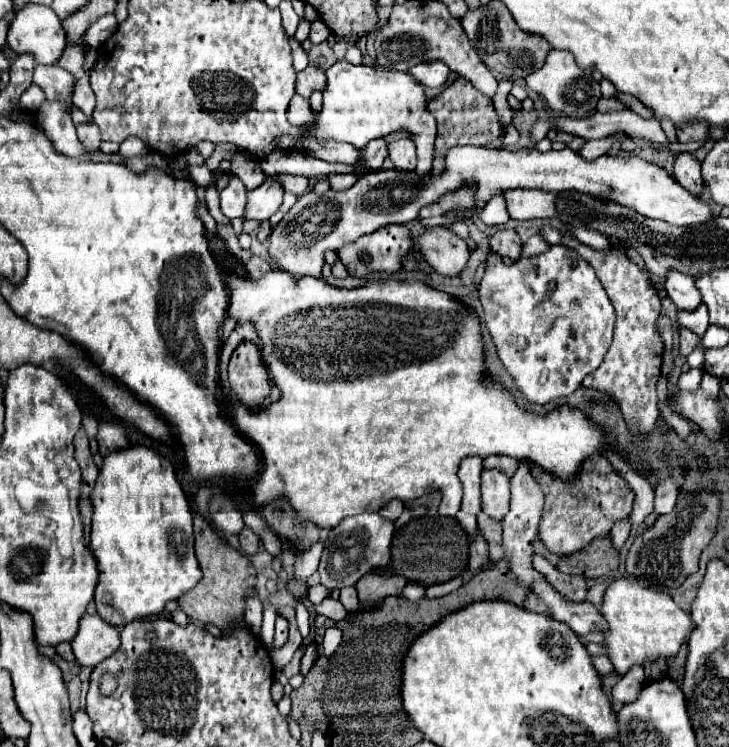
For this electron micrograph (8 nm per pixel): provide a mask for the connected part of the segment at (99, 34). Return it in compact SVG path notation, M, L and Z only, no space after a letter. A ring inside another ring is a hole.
M107 14L87 28L87 34L83 34L83 46L99 48L107 38L111 38L115 30L117 30L117 18L115 14Z

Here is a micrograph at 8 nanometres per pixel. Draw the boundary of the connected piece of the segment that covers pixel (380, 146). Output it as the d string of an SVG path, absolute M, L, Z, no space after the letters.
M379 138L379 140L371 140L367 146L361 148L359 164L365 168L365 172L377 172L381 170L381 164L385 158L387 158L387 142Z

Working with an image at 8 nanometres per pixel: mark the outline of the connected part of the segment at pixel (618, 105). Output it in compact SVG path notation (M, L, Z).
M601 98L599 100L599 104L597 104L597 110L599 112L615 112L615 110L623 110L623 108L627 108L621 100L617 100L617 98Z

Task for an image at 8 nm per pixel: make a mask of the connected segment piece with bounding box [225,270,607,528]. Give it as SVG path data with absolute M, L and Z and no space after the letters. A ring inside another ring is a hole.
M269 270L265 276L261 276L259 280L247 280L247 278L239 278L239 276L235 276L235 274L231 274L231 276L227 276L225 278L225 284L227 284L227 290L229 290L229 306L227 306L227 316L229 318L233 318L237 324L245 324L245 322L251 322L253 326L255 326L255 330L257 330L257 336L259 336L259 346L261 346L261 354L263 354L263 362L265 362L265 366L267 366L267 372L269 372L269 378L271 378L271 384L273 386L277 386L279 390L281 390L281 398L277 400L277 402L273 402L273 404L269 404L267 408L261 408L259 412L257 410L251 410L251 408L247 408L247 406L243 406L243 404L237 404L237 402L229 402L227 400L227 408L229 408L229 414L231 414L231 418L233 418L233 424L235 424L235 428L237 430L241 430L239 434L243 434L249 442L255 442L255 446L259 446L259 454L263 454L263 470L259 472L259 478L255 478L255 482L251 482L251 486L247 486L247 484L235 484L239 490L245 490L247 494L251 494L251 502L255 504L255 506L267 506L267 504L271 504L273 500L277 500L277 498L287 498L287 502L291 504L291 510L293 510L293 516L295 516L295 520L297 520L297 524L307 524L307 522L313 522L317 528L333 528L333 526L337 526L343 518L347 518L347 516L355 516L355 514L361 514L361 512L371 512L371 510L379 510L381 506L385 506L389 500L393 500L393 498L397 498L397 500L401 500L401 502L411 502L411 500L417 500L417 498L421 498L421 496L425 496L425 494L429 494L433 488L435 490L441 490L445 496L447 496L447 502L451 504L451 510L453 512L457 512L459 508L459 502L461 502L461 482L459 482L459 478L457 478L457 470L459 470L459 462L463 460L463 458L467 458L467 456L481 456L481 458L487 458L487 456L491 456L491 454L505 454L505 456L513 456L513 458L517 458L517 460L521 460L523 456L527 458L527 460L531 460L531 462L535 462L535 464L539 464L541 468L545 468L547 472L551 472L551 474L557 474L561 480L569 480L569 482L573 482L571 478L579 472L579 468L581 468L581 464L587 460L587 456L595 456L595 454L603 454L603 448L607 446L605 442L603 442L603 430L601 428L597 428L581 410L571 410L571 408L567 408L567 406L561 406L561 410L553 410L551 414L545 414L545 416L541 416L541 414L533 414L533 412L525 412L525 410L521 410L521 408L517 408L515 406L515 402L513 402L513 396L509 394L509 392L505 392L505 390L501 390L501 386L499 384L493 384L493 382L489 382L489 380L485 380L483 378L483 372L481 372L481 364L483 364L483 344L481 344L481 336L479 336L479 322L477 322L477 316L471 312L471 310L467 310L465 306L461 306L457 300L453 300L451 296L447 296L445 292L439 292L439 290L435 290L435 288L431 288L431 286L427 286L427 284L423 284L423 282L397 282L397 280L385 280L385 282L369 282L367 286L361 286L361 288L353 288L353 290L339 290L339 288L333 288L333 286L329 286L329 284L325 284L323 280L319 280L319 278L291 278L291 274L287 274L287 272L281 272L281 270Z

